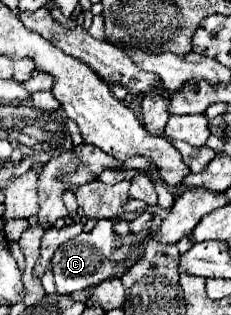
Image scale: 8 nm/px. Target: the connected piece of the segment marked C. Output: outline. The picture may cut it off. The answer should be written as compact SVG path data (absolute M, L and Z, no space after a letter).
M99 220L91 232L83 232L77 238L59 246L53 256L53 274L55 274L57 292L73 294L77 290L91 288L93 284L99 284L111 276L121 276L123 264L111 262L111 252L115 250L115 242L117 242L117 232L113 230L113 222Z

